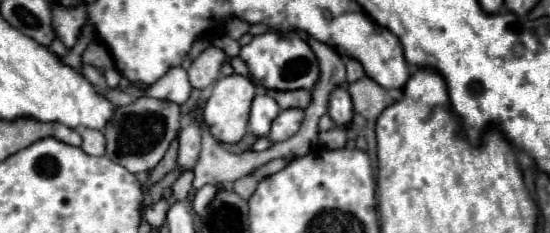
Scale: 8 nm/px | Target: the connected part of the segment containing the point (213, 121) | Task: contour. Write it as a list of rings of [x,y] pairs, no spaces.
[[[228,75],[218,79],[202,113],[208,131],[218,143],[238,143],[244,137],[248,129],[248,115],[250,115],[250,105],[254,95],[256,95],[254,83],[242,75]]]

